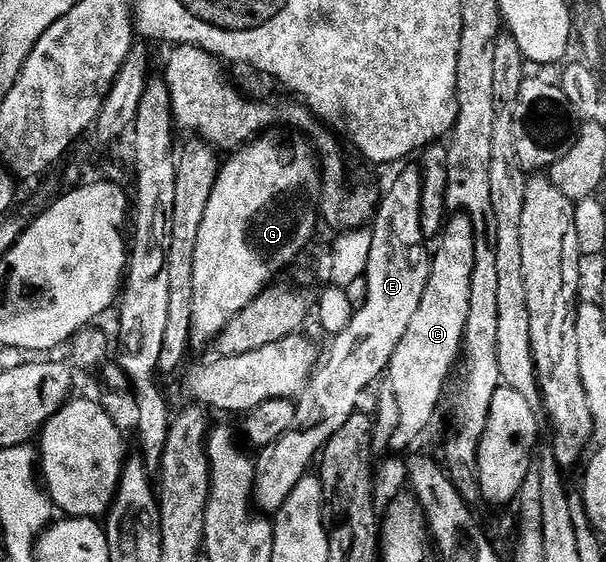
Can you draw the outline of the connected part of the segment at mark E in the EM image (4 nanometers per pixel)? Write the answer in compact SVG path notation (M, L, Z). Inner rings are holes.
M419 167L404 169L379 199L370 231L372 247L365 273L368 296L344 332L333 337L326 360L298 396L291 428L280 440L261 451L255 465L255 507L264 514L275 514L300 480L307 477L309 466L332 438L357 413L357 404L366 388L387 371L391 358L404 337L410 321L422 302L427 286L431 253L426 252L420 228L420 199L423 195Z

